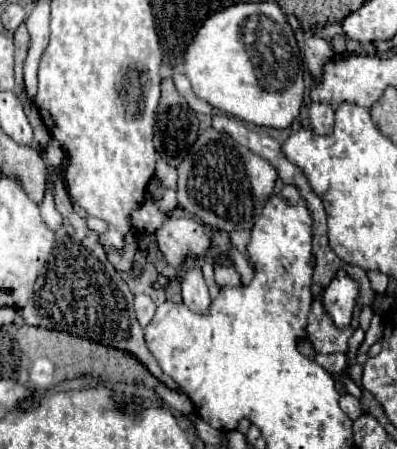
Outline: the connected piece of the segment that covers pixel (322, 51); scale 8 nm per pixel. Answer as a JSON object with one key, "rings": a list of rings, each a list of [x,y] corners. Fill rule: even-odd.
{"rings":[[[312,36],[306,40],[306,62],[312,76],[318,76],[322,72],[322,66],[332,58],[332,48],[326,40]]]}

